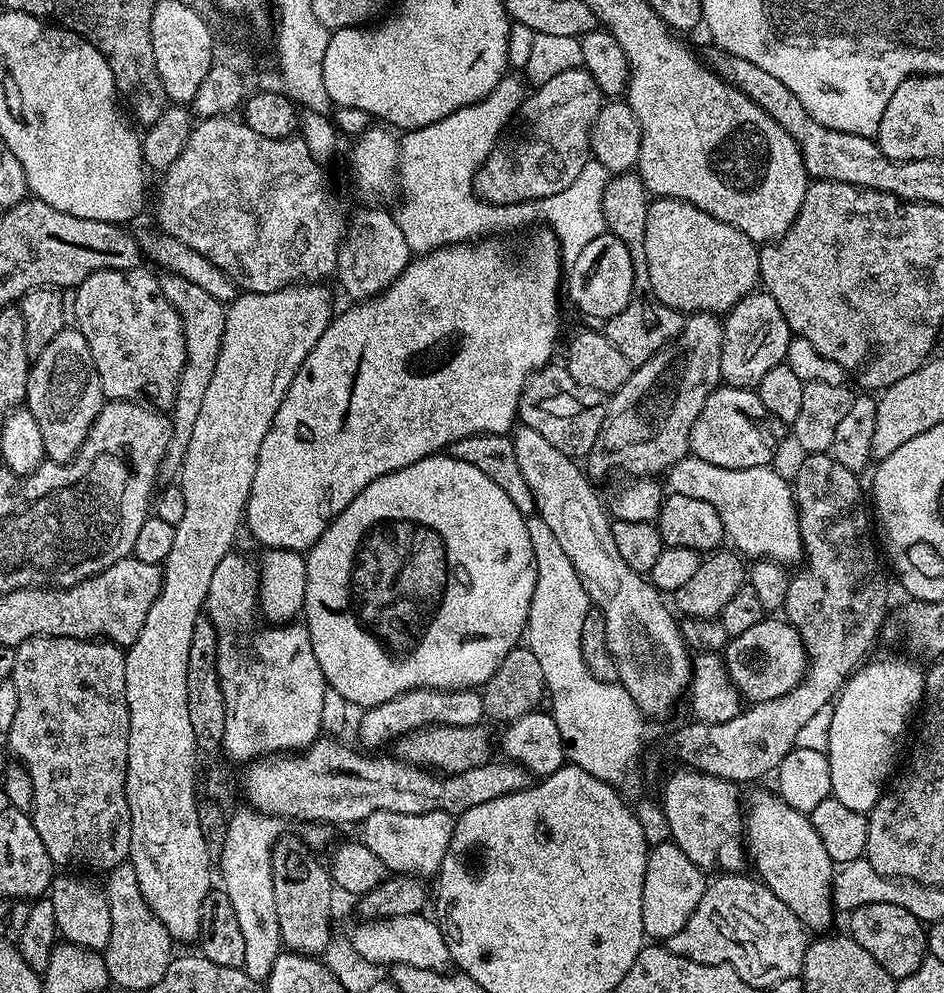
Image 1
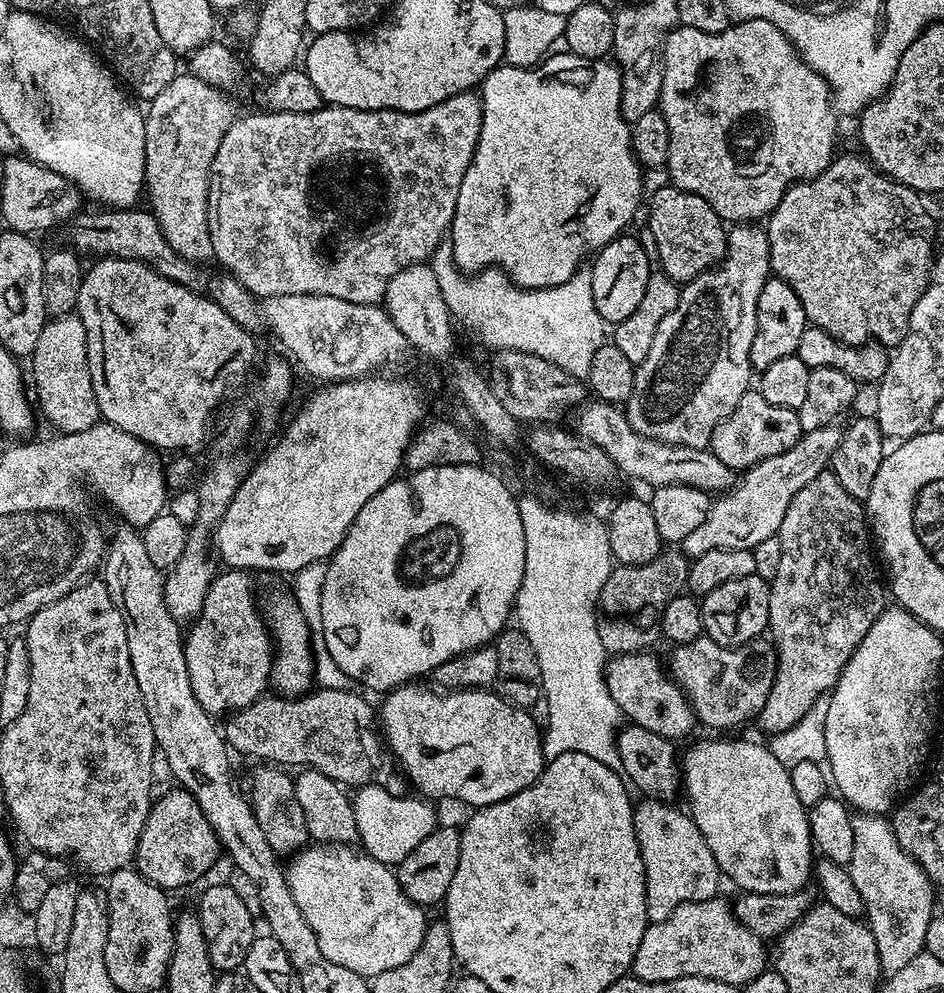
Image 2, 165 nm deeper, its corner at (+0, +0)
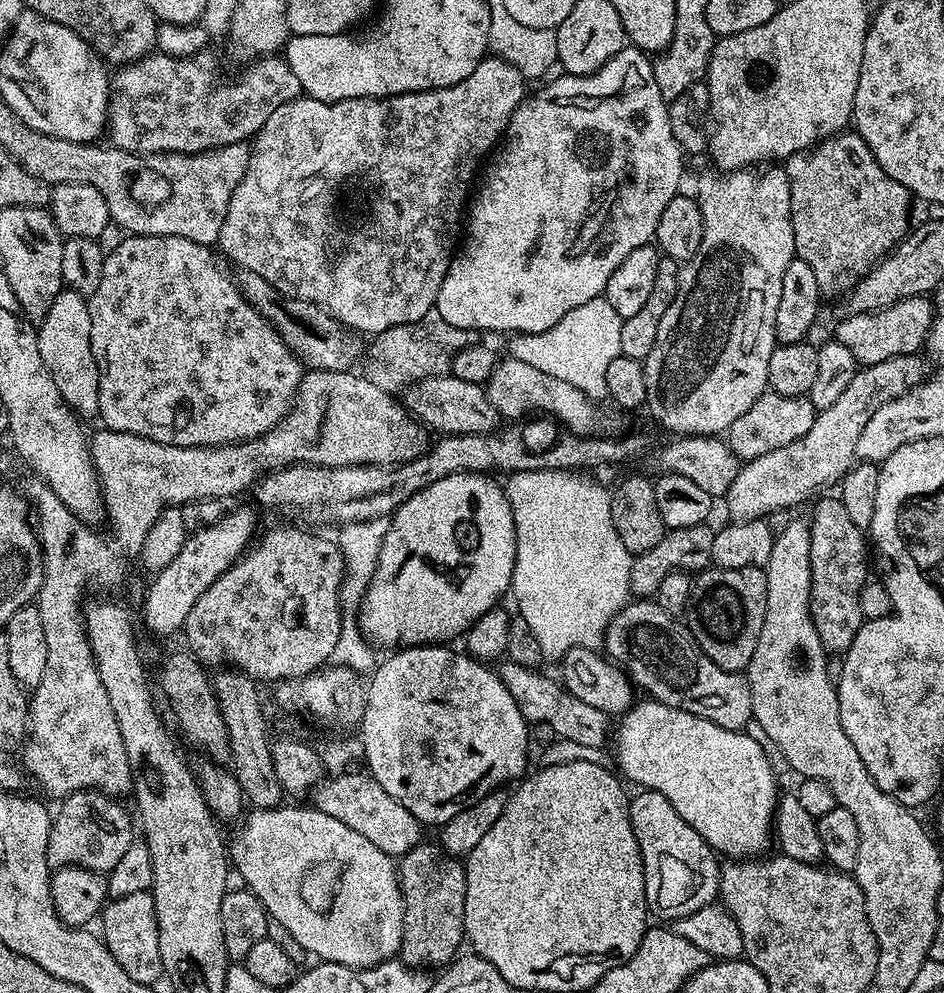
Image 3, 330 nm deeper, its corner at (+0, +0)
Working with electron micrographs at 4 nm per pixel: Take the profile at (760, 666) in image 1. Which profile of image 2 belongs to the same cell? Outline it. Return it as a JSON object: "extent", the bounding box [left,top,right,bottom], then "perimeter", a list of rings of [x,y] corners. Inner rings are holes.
{"extent":[667,635,776,728],"perimeter":[[[703,635],[694,642],[675,645],[671,651],[672,661],[667,661],[667,671],[691,702],[692,711],[701,725],[705,724],[708,728],[736,728],[746,723],[751,716],[752,719],[759,717],[776,677],[776,650],[771,639],[751,640],[737,648],[727,648],[718,646],[718,642]]]}

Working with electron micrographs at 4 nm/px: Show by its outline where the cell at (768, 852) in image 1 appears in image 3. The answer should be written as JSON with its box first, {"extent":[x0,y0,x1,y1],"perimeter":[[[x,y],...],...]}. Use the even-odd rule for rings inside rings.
{"extent":[614,698,778,861],"perimeter":[[[644,698],[641,704],[640,701],[633,703],[619,720],[620,725],[614,728],[614,764],[620,767],[619,775],[625,781],[633,780],[641,789],[663,794],[670,806],[674,806],[721,857],[737,861],[756,858],[769,851],[768,843],[771,845],[774,840],[778,776],[758,742],[744,730],[723,728],[706,718],[698,718],[698,714],[666,706],[651,698]]]}

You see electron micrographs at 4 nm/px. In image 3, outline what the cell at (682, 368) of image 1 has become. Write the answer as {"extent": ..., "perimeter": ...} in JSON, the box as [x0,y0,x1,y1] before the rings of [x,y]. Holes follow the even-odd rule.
{"extent":[643,166,797,437],"perimeter":[[[768,166],[763,170],[741,170],[738,172],[725,172],[711,170],[696,184],[694,195],[698,206],[702,210],[702,246],[694,254],[694,258],[681,267],[678,294],[674,294],[674,302],[670,302],[670,310],[662,317],[662,326],[658,326],[658,342],[654,342],[654,350],[643,360],[646,374],[646,412],[649,412],[668,432],[674,432],[677,437],[686,436],[714,436],[719,437],[727,433],[728,428],[758,398],[766,391],[768,386],[768,371],[770,370],[770,354],[777,346],[776,331],[774,330],[774,314],[778,314],[778,298],[782,298],[782,277],[786,274],[786,266],[797,259],[794,246],[794,222],[790,218],[790,182],[783,167]]]}

